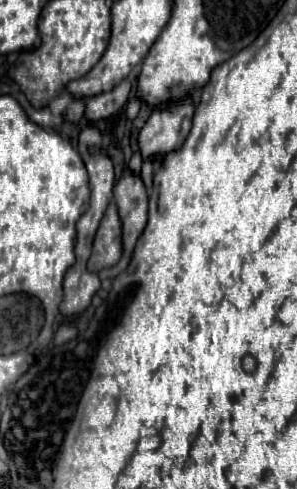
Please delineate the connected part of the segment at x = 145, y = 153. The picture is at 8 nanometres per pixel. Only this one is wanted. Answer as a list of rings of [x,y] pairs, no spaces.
[[[183,99],[171,103],[161,111],[153,111],[139,133],[139,149],[143,161],[161,161],[167,153],[177,151],[187,139],[193,121],[193,103]]]

